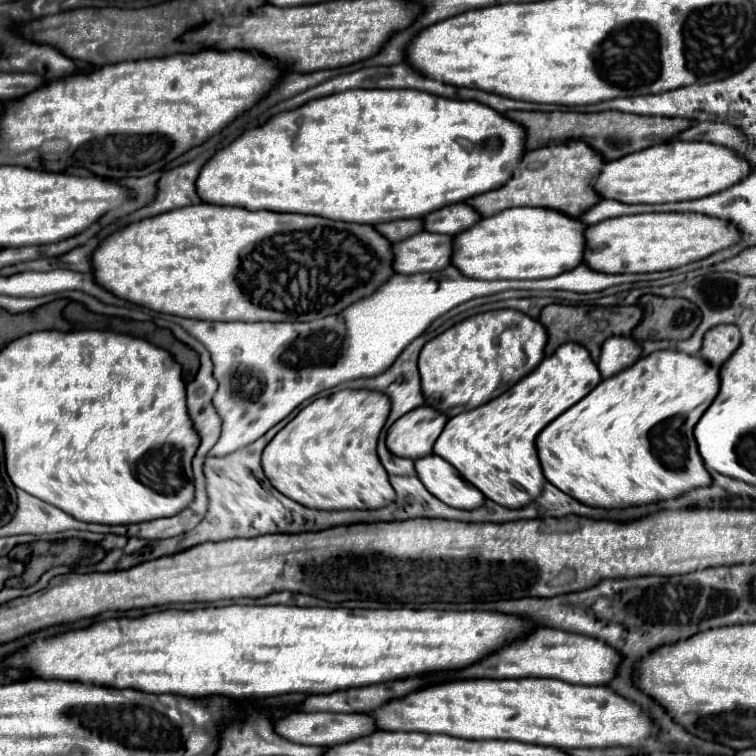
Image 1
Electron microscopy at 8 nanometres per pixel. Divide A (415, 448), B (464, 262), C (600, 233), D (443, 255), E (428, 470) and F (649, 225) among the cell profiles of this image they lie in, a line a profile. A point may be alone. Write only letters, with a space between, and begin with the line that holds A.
A
B
C F
D
E

